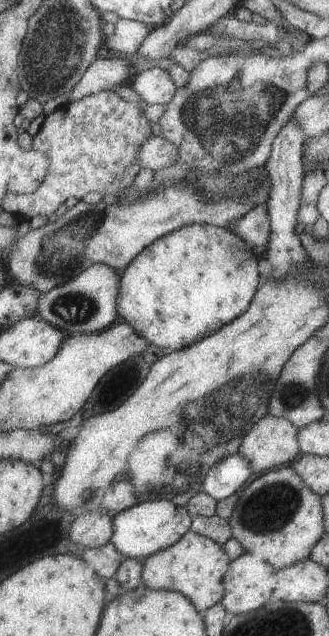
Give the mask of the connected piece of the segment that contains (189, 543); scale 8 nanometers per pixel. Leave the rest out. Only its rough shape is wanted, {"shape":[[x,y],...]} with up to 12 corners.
{"shape":[[190,530],[143,560],[149,589],[204,613],[223,598],[223,545]]}

